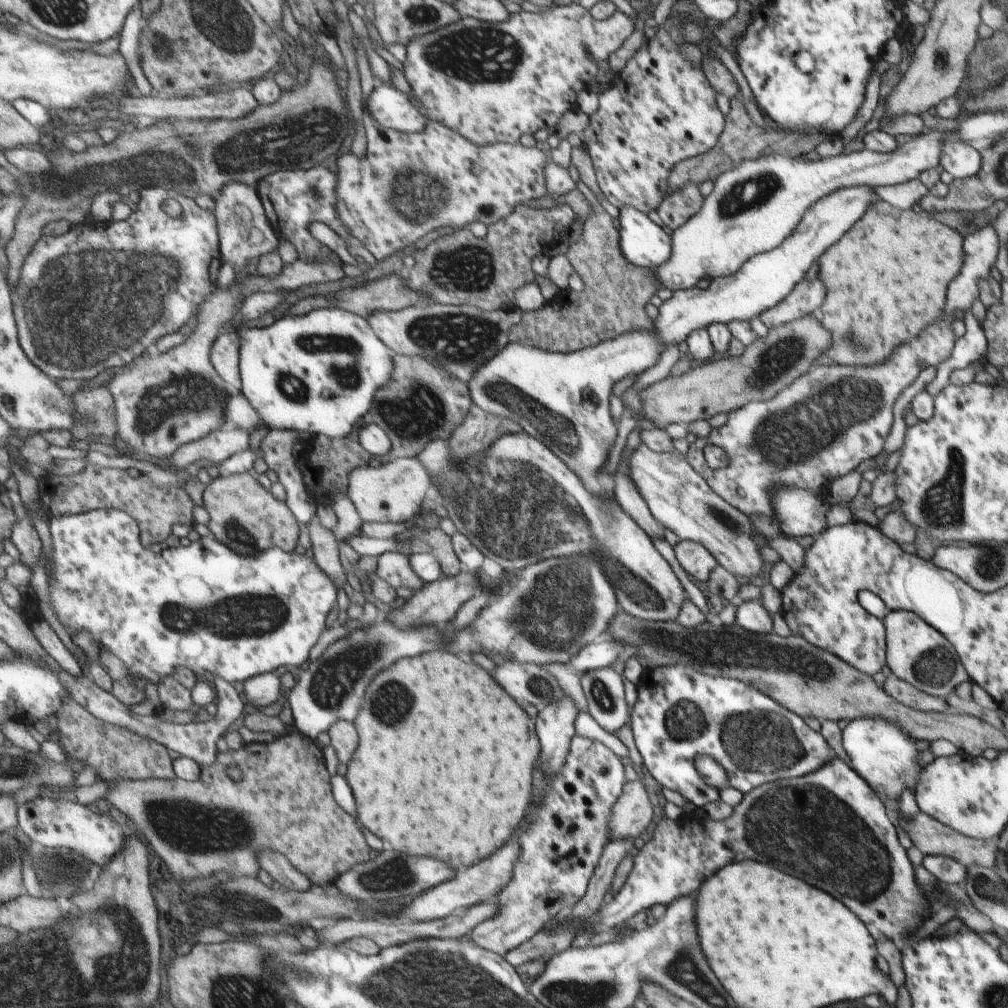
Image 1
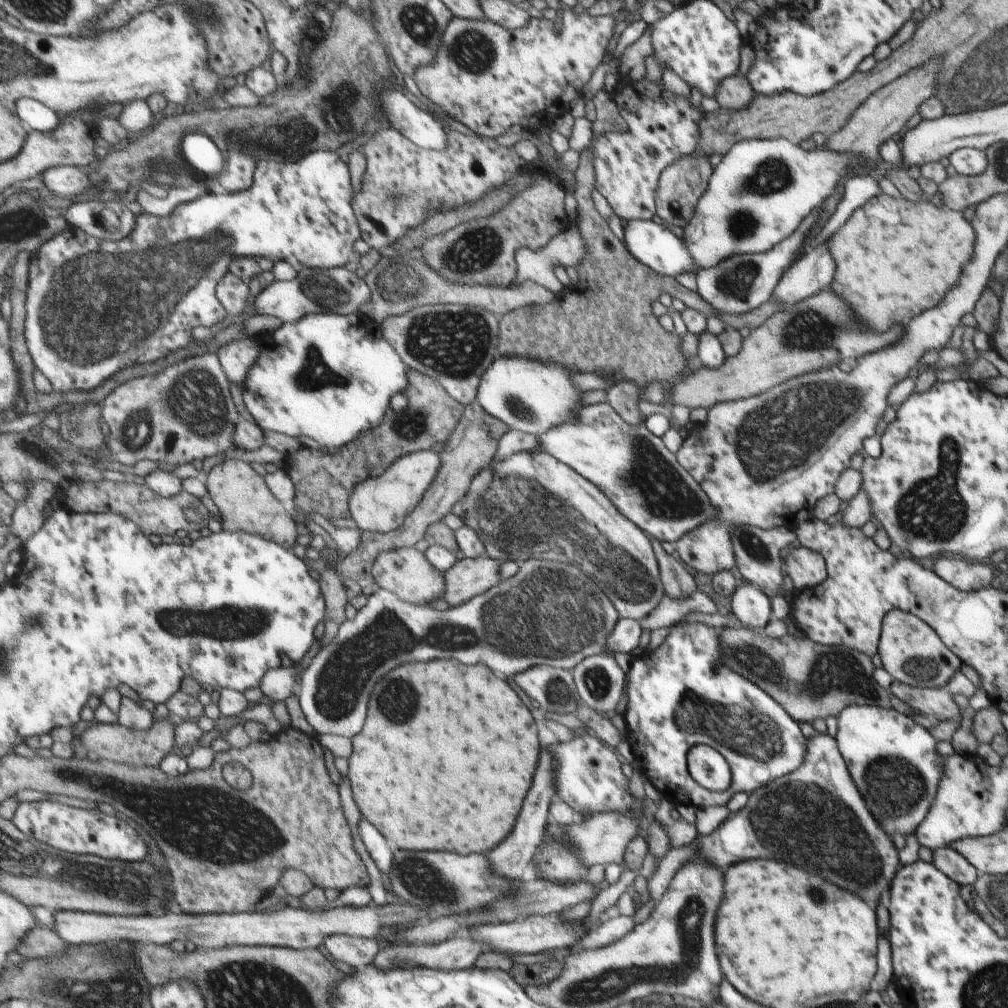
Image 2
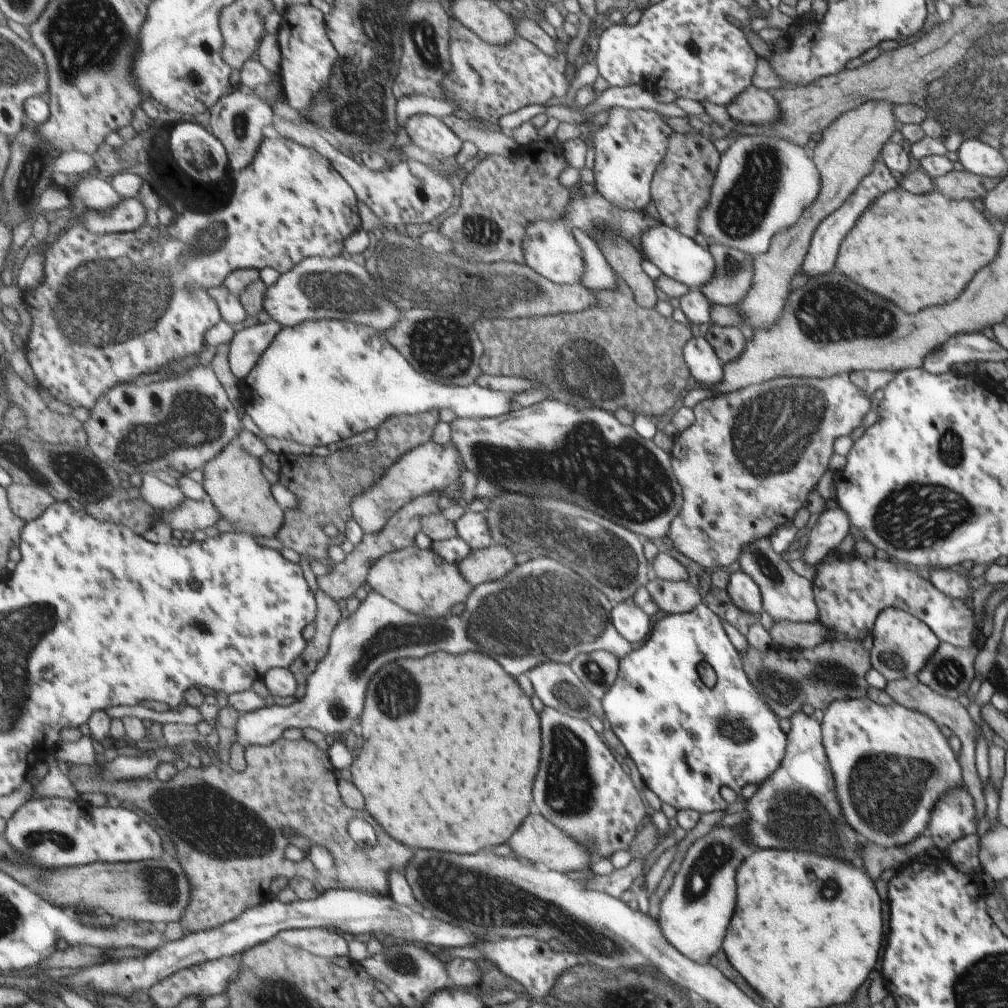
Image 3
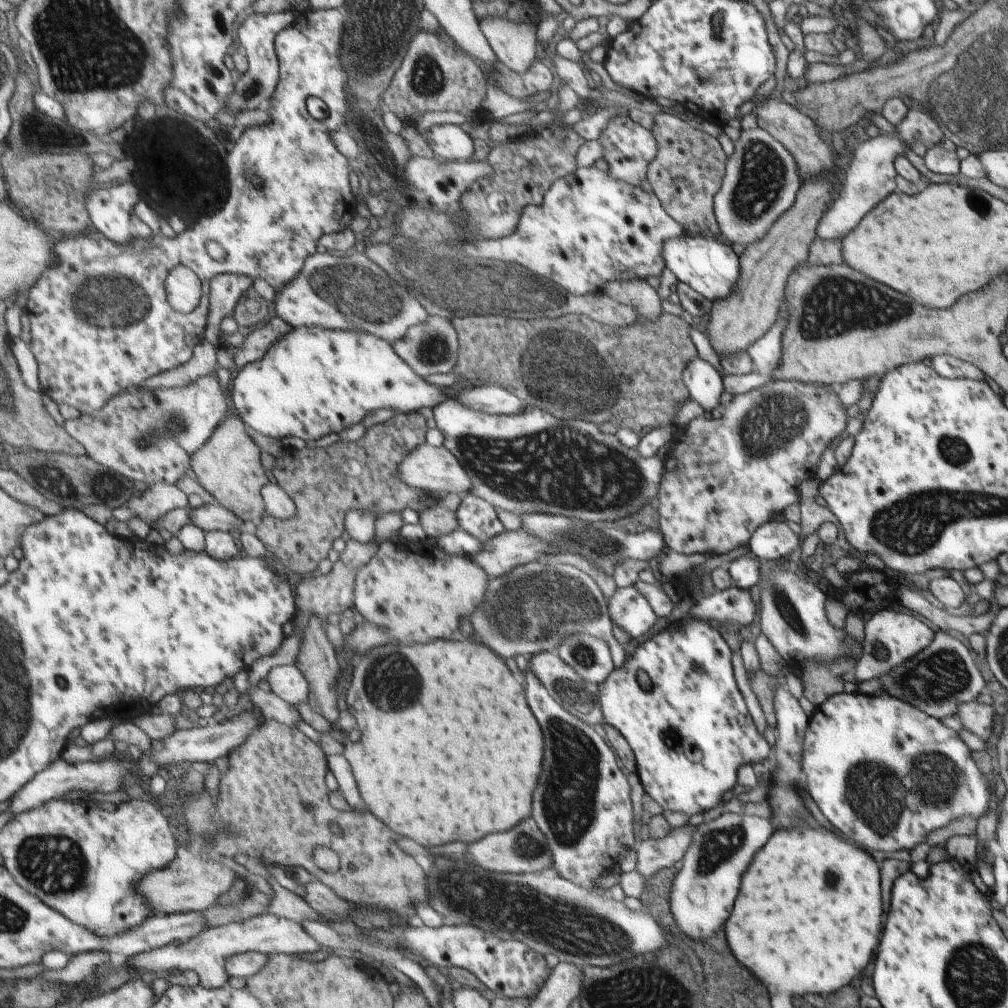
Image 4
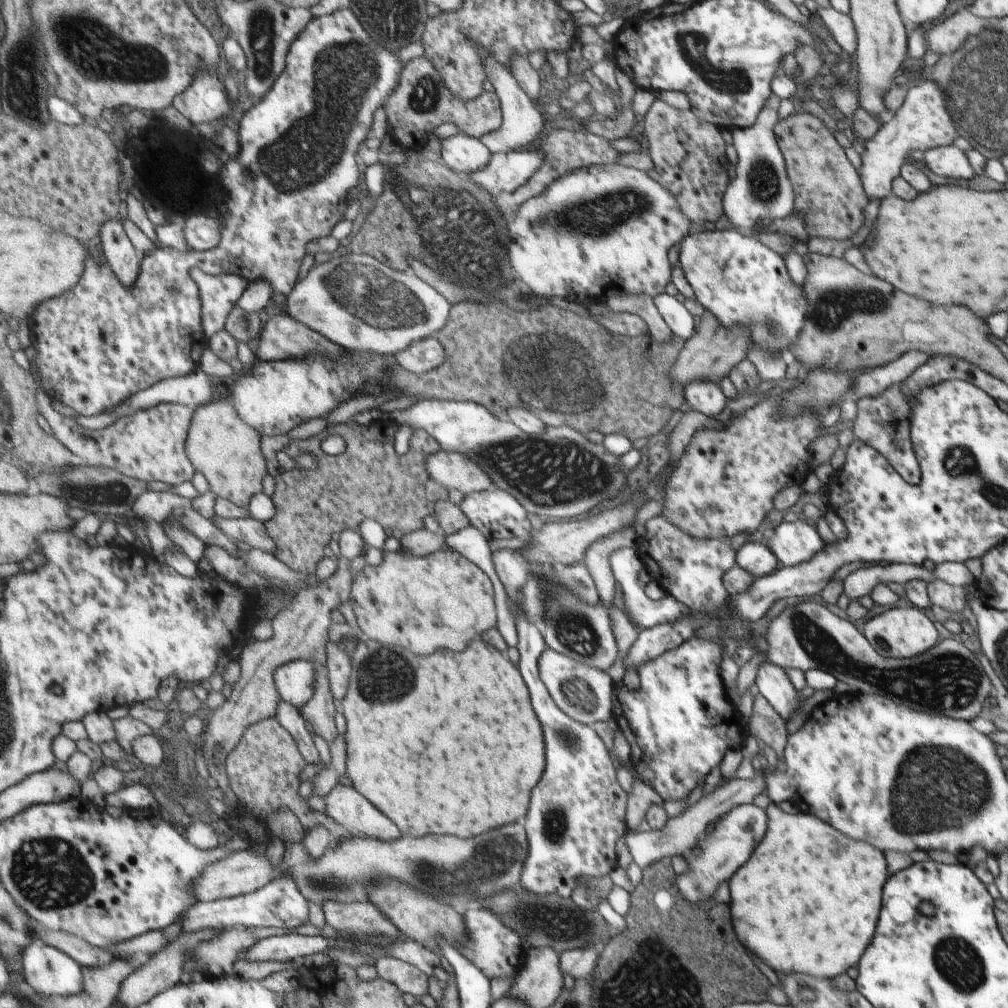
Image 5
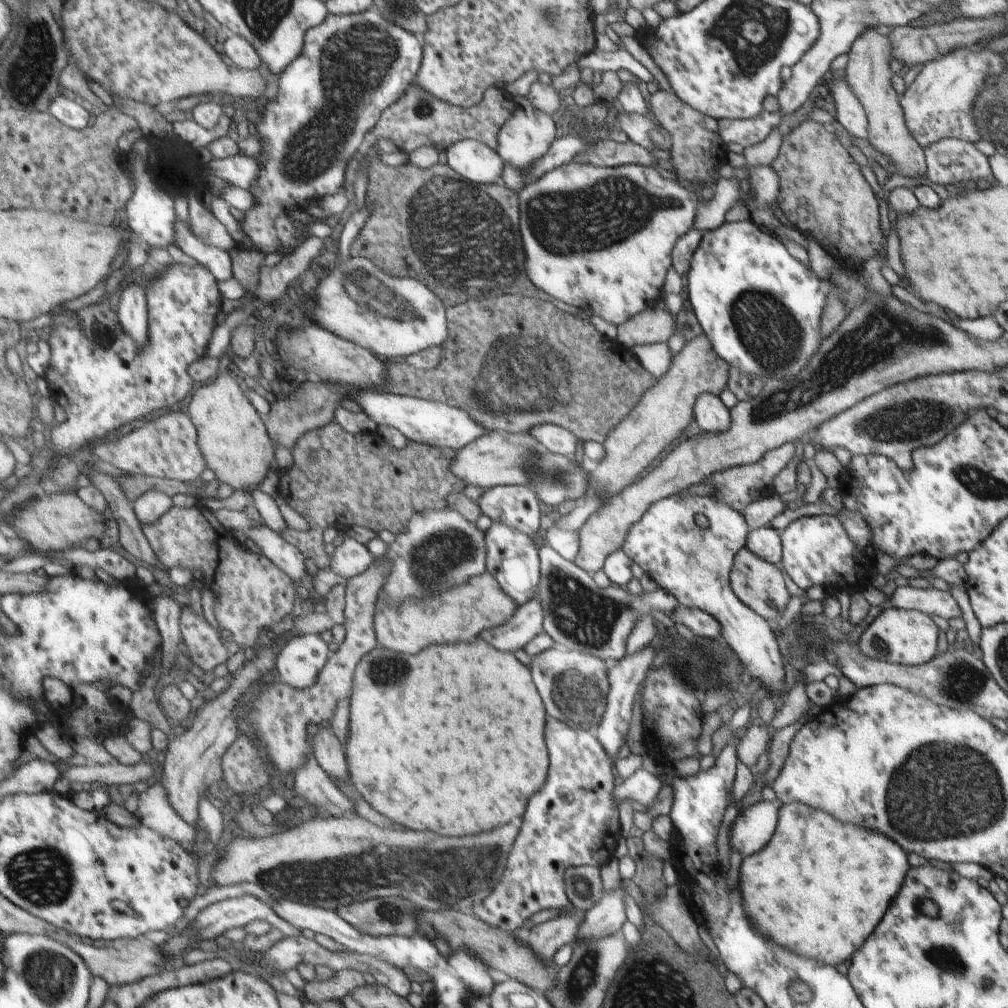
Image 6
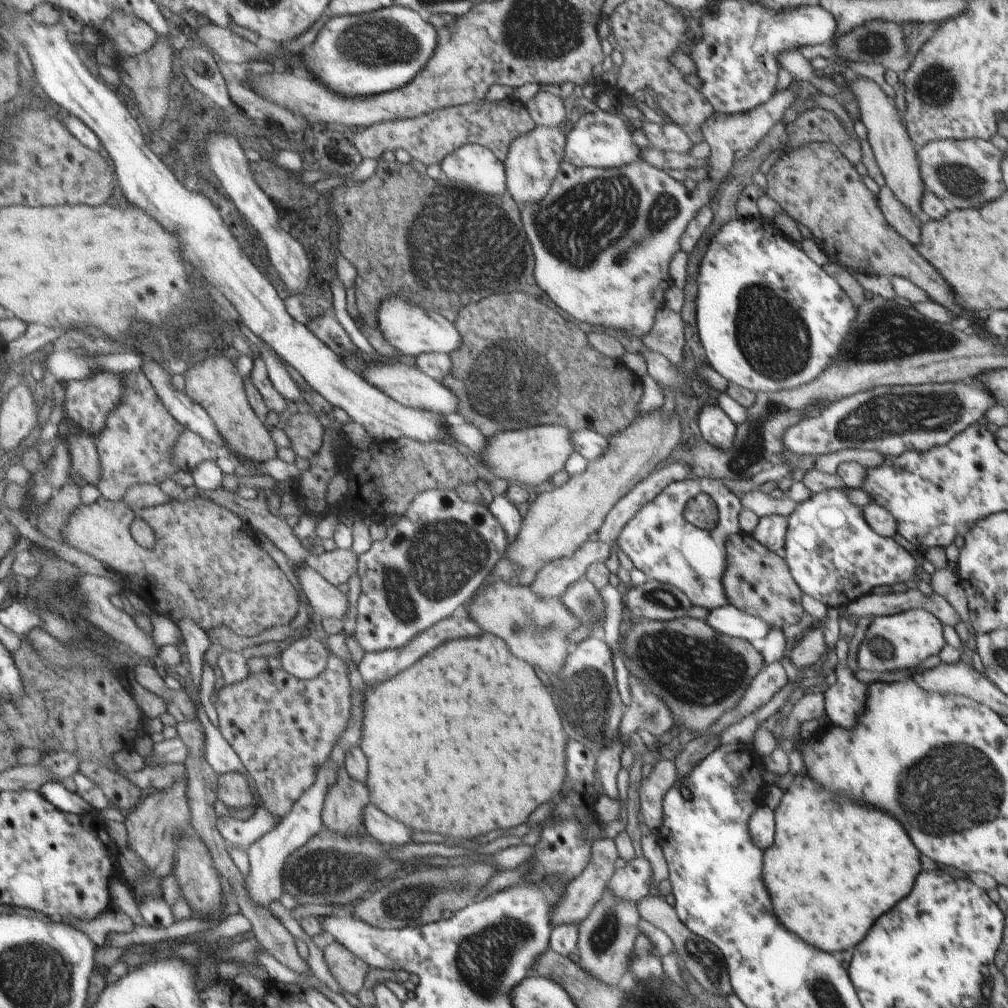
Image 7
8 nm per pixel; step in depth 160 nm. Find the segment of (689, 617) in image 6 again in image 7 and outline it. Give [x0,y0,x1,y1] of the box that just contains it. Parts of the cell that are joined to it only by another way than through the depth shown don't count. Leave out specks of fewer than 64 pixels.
[705,604,772,647]

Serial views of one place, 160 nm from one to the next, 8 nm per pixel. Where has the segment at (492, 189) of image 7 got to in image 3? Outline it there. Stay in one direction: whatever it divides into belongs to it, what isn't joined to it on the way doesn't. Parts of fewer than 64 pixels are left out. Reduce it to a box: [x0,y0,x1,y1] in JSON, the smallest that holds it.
[405,114,465,158]

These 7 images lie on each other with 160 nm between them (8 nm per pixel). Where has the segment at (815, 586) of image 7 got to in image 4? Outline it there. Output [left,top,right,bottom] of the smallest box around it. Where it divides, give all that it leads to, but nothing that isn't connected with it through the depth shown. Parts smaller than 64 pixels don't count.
[750,520,798,562]

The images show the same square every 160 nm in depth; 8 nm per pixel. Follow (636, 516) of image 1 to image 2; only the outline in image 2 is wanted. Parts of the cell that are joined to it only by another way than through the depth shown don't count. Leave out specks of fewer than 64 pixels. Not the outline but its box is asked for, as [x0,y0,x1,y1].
[652,540,697,601]

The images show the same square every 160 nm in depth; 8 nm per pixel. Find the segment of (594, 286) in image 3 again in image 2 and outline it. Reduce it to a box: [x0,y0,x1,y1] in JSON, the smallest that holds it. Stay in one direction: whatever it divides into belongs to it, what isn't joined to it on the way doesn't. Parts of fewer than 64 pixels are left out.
[514,224,587,295]

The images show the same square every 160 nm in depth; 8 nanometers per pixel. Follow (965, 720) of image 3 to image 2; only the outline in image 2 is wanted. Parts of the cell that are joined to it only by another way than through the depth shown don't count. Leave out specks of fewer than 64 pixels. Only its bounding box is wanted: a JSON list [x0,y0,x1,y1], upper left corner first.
[889,679,962,723]

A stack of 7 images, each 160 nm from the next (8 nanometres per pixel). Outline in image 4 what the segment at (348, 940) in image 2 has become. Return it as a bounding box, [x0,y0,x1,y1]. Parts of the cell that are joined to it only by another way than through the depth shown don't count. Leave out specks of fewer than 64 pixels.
[120,914,326,990]

